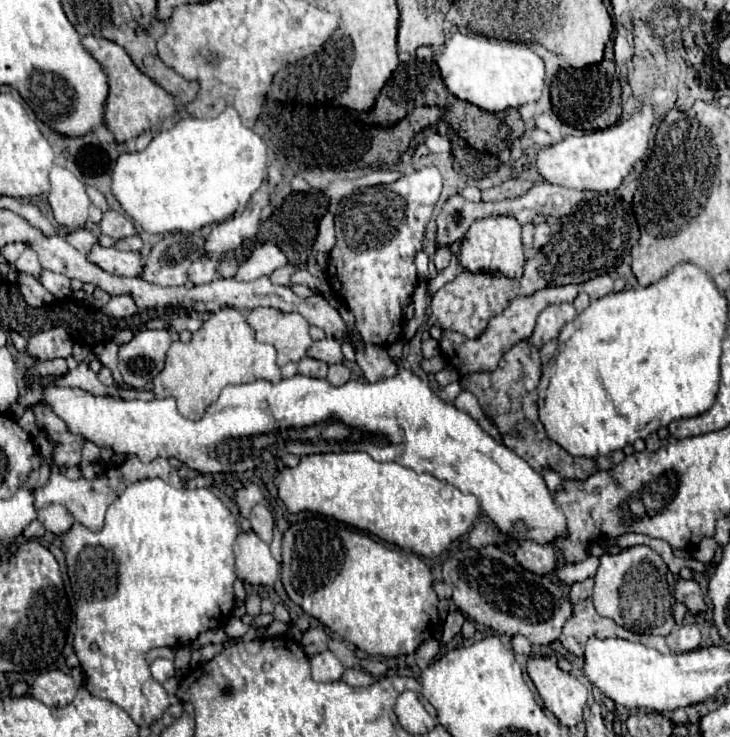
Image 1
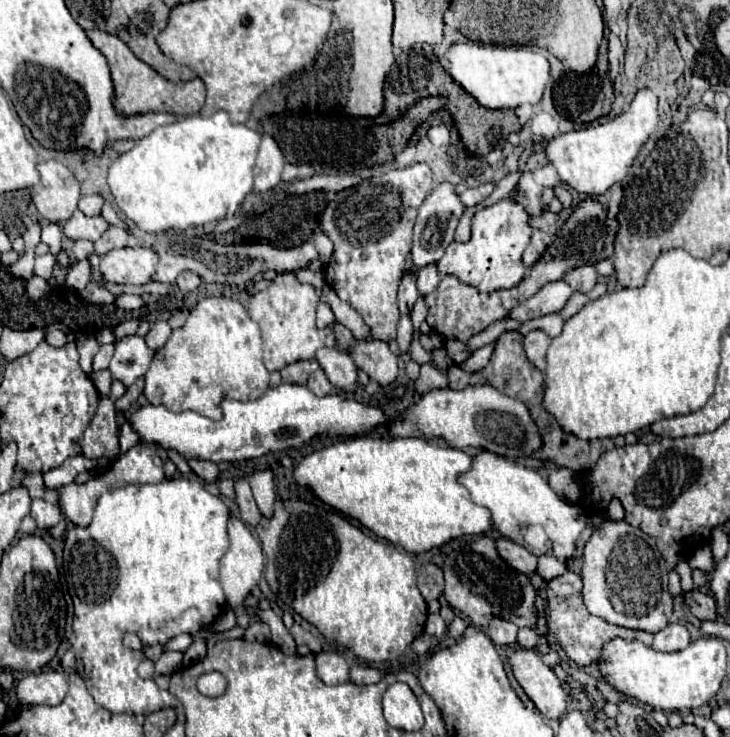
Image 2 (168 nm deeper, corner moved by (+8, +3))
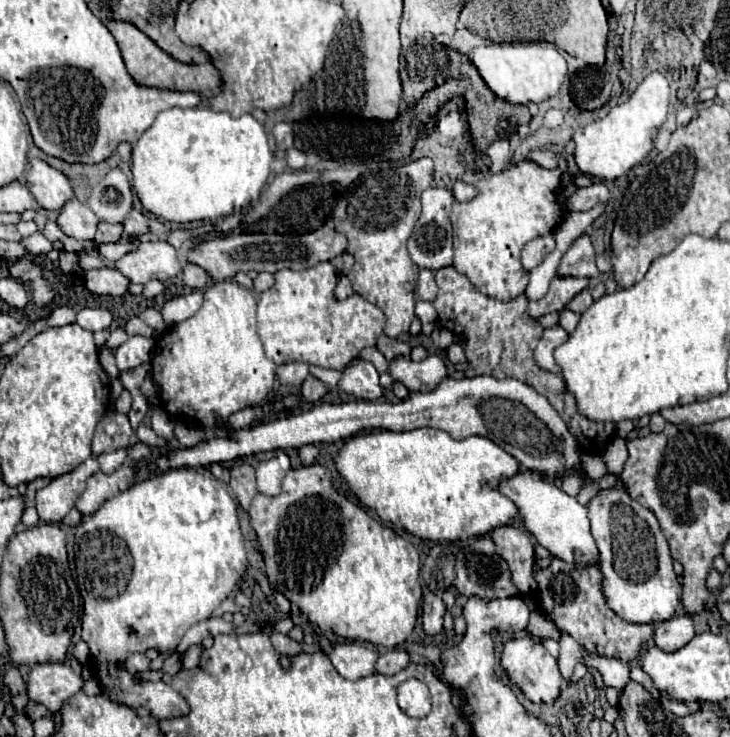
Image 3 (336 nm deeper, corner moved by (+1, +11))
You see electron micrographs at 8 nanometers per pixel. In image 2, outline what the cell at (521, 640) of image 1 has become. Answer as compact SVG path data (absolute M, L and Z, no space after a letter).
M521 629L519 637L517 637L517 645L525 647L525 649L533 649L539 641L539 635L535 629Z

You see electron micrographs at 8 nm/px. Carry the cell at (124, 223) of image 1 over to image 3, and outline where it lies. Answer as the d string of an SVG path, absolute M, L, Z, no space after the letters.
M74 199L62 207L56 223L60 225L60 229L66 235L80 239L80 241L90 241L96 235L96 227L98 227L100 219L92 213L92 209L88 205Z

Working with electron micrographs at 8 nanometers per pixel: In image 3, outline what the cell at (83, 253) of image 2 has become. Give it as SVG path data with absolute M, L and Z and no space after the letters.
M96 241L96 247L98 247L98 253L106 259L106 261L116 261L120 259L124 253L128 253L130 249L136 247L136 241L134 243L128 243L128 245L120 245L120 243L98 243Z

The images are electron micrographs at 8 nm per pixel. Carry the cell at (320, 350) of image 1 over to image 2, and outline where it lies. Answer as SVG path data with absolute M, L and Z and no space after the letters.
M319 349L317 361L327 373L327 379L335 389L345 393L355 393L355 389L359 387L359 381L357 381L359 369L349 355L339 353L337 349Z

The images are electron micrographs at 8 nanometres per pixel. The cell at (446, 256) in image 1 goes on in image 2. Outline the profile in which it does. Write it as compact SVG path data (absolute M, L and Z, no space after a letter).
M435 265L421 267L417 271L417 291L419 291L419 295L421 297L427 297L427 293L431 293L437 287L439 281L441 281L441 277L439 277Z

